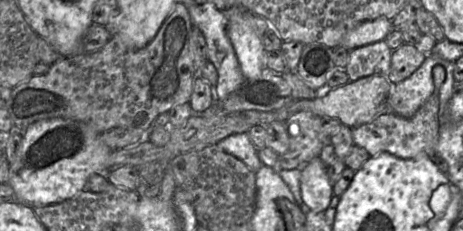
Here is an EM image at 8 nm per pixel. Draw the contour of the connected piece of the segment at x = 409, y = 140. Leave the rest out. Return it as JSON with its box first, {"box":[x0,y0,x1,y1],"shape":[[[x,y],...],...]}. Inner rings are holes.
{"box":[352,87,440,159],"shape":[[[435,87],[434,93],[410,118],[384,110],[372,121],[352,128],[353,142],[355,145],[366,149],[371,157],[382,152],[390,153],[402,159],[413,159],[420,153],[432,156],[436,153],[439,138],[439,102],[440,96]]]}

